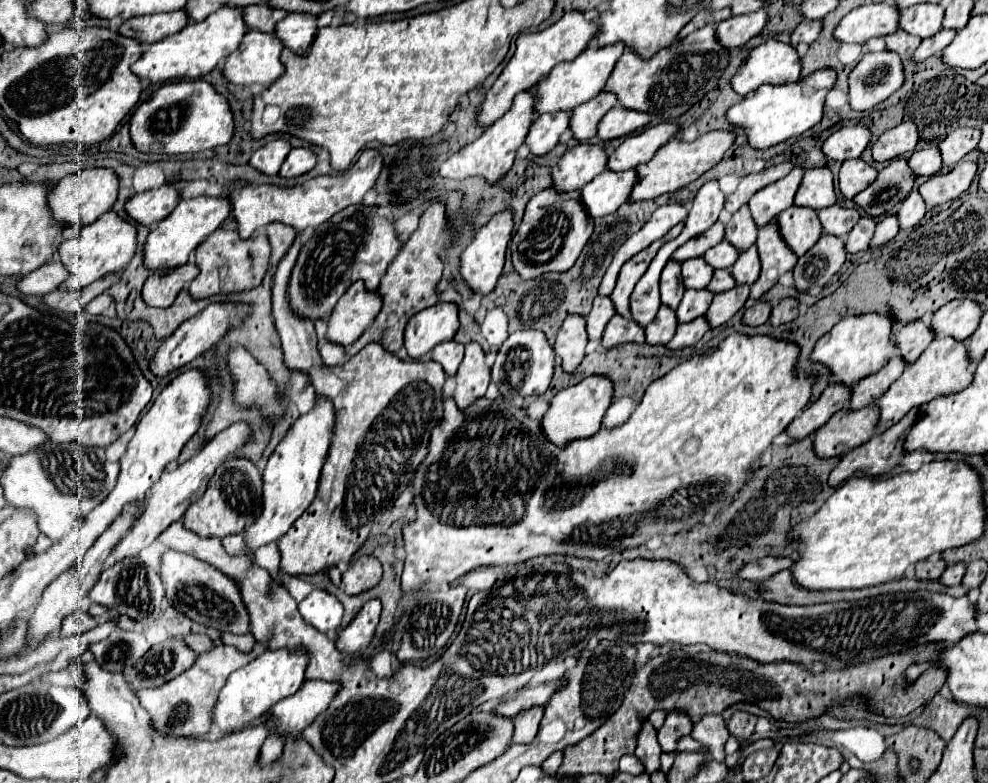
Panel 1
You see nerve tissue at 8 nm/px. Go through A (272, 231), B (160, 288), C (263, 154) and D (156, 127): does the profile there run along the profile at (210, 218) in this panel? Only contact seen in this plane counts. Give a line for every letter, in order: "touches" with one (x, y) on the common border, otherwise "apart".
A: apart
B: touches (169, 269)
C: apart
D: apart

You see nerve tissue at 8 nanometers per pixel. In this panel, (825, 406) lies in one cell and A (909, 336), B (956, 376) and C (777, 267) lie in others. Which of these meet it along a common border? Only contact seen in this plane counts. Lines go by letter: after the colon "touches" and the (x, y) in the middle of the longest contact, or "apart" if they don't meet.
A: apart
B: apart
C: apart

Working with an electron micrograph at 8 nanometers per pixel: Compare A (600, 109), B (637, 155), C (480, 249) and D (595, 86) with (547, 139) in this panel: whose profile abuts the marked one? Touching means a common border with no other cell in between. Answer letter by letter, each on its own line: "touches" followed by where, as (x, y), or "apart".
A: touches (569, 119)
B: apart
C: apart
D: touches (553, 112)

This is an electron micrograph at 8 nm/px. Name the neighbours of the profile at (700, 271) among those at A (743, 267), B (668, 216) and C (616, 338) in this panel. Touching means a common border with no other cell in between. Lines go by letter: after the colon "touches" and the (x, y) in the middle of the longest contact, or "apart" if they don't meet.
A: apart
B: apart
C: apart

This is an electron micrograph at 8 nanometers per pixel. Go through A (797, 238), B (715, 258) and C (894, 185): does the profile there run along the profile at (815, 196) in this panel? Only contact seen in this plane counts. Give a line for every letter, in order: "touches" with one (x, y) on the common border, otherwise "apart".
A: touches (805, 206)
B: apart
C: apart

